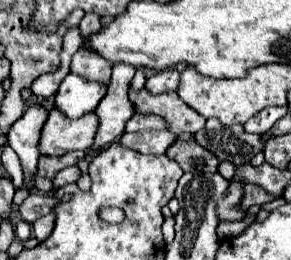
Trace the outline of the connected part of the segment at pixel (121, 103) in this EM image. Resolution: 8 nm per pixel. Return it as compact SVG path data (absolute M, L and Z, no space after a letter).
M130 64L112 66L112 82L108 84L108 92L96 108L96 114L100 118L98 136L92 148L86 150L86 154L92 154L118 140L118 136L122 136L122 132L126 130L126 122L134 116L134 106L128 100L128 86L134 72L136 68L130 68Z

